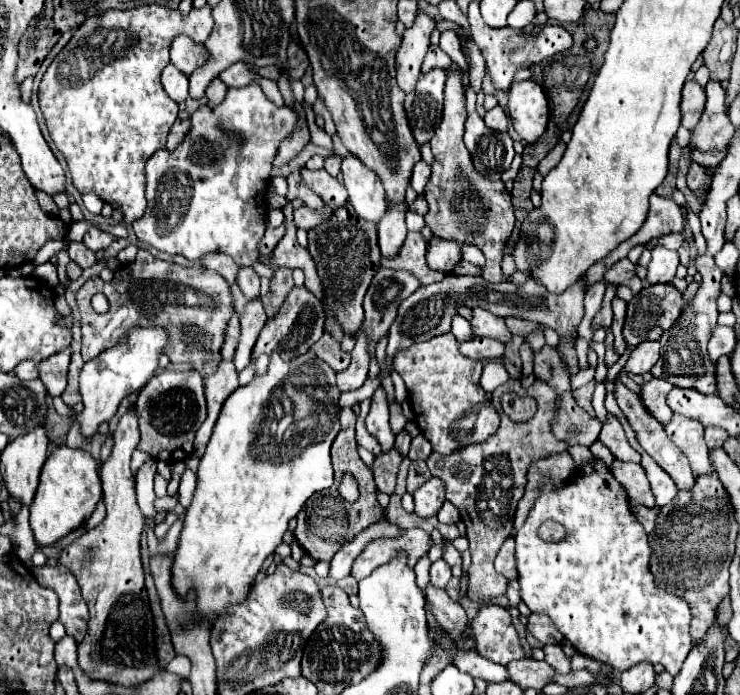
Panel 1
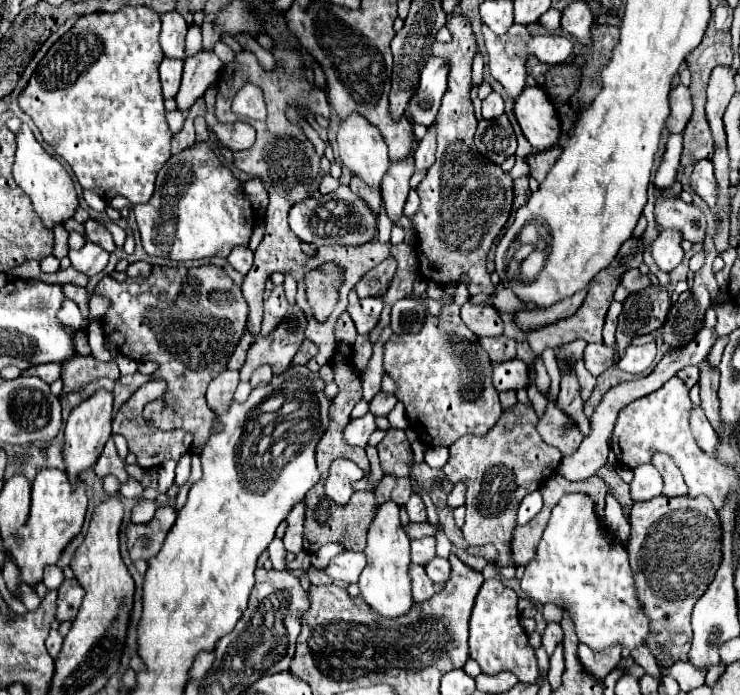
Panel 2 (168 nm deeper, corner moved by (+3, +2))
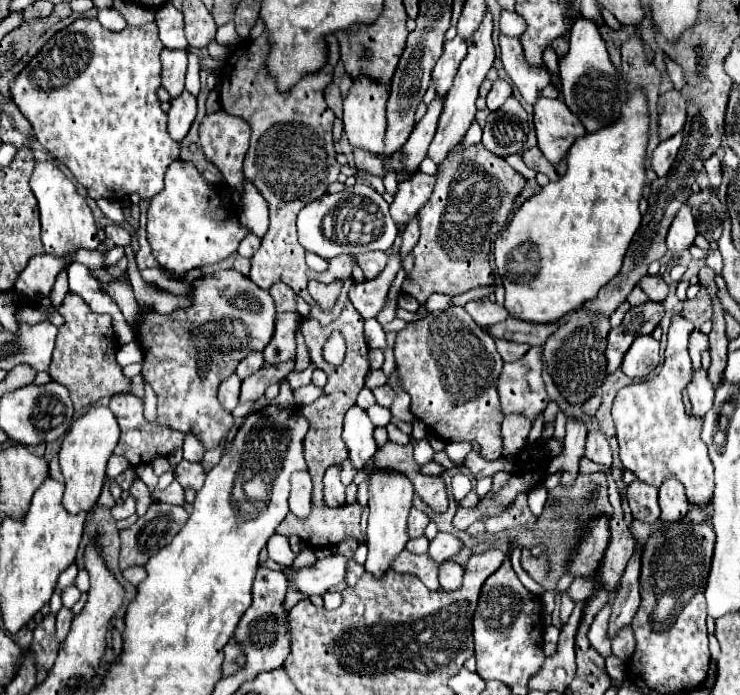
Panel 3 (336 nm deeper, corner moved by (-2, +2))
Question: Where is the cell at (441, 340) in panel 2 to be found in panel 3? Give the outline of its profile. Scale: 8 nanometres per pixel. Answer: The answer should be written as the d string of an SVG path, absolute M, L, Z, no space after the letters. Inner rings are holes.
M449 307L401 329L393 351L401 387L411 395L411 411L427 425L429 435L437 435L447 443L477 441L483 449L483 459L499 459L503 413L497 379L503 359L495 349L493 337L475 325L463 307Z

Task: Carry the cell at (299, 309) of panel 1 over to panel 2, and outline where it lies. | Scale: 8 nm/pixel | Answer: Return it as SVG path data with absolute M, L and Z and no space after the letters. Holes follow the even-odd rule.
M290 307L284 321L268 337L256 337L248 351L246 363L240 369L240 381L248 381L260 365L270 365L274 375L284 373L304 341L304 327L306 317L302 311Z

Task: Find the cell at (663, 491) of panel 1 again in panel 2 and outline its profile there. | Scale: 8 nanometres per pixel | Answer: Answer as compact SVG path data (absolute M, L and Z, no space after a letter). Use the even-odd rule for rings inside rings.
M642 465L634 469L634 479L630 483L632 501L650 501L662 493L662 477L654 465Z

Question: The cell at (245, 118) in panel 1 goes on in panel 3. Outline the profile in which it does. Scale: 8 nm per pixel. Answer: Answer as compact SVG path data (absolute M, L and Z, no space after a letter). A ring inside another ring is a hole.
M173 161L169 165L165 173L165 189L151 199L151 205L147 211L147 239L151 245L153 257L161 263L161 267L173 271L175 275L181 275L189 269L195 269L207 263L219 263L221 259L235 253L239 247L239 241L249 233L251 231L241 225L235 209L227 207L221 185L207 183L205 177L197 171L197 167L189 161Z

